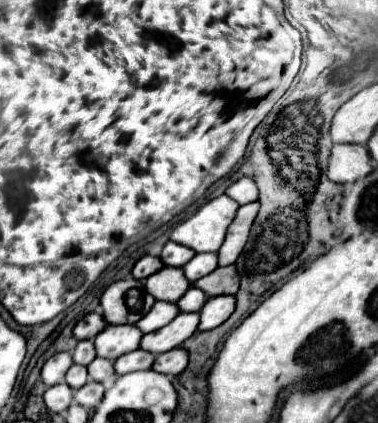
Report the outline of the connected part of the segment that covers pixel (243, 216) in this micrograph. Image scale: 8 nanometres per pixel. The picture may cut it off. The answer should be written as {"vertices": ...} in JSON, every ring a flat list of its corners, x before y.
{"vertices":[[252,202,252,204,246,204,246,206,238,208,238,214,228,228,226,240,224,240,222,248,218,250,220,266,234,264,236,258,242,254,242,250,244,250,248,238,250,238,250,228,252,228,252,224,258,216,258,210,260,210,258,202]]}

